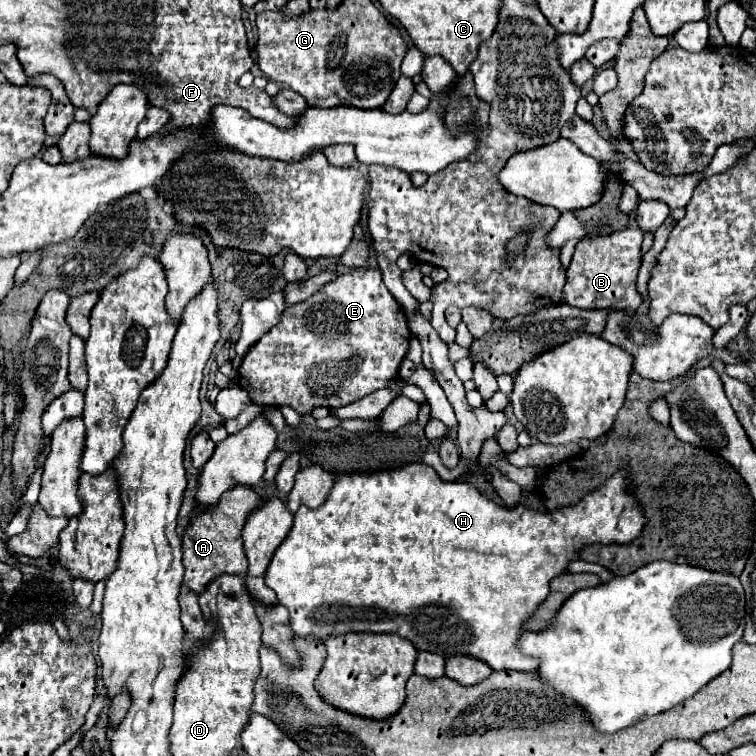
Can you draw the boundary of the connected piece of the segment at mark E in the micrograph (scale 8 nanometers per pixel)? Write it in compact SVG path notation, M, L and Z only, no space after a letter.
M357 268L339 276L339 280L321 288L317 302L299 302L281 314L281 322L273 326L259 342L255 342L239 368L239 384L247 388L251 402L257 406L291 406L299 414L307 414L317 406L339 408L361 400L363 396L385 388L387 380L397 376L397 368L407 354L411 330L403 308L391 296L381 280L381 270Z

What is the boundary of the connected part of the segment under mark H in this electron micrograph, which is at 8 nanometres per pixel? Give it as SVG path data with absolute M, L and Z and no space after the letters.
M409 462L409 464L393 468L393 470L381 470L381 472L371 472L371 474L359 474L359 472L347 474L345 472L335 480L327 500L319 508L311 510L311 508L303 506L297 510L293 528L289 530L287 538L281 542L281 546L273 554L273 560L265 572L265 582L277 594L279 604L283 604L289 610L289 626L291 626L295 636L301 636L301 638L317 636L321 640L327 636L339 636L339 634L349 634L349 632L381 632L381 634L393 632L393 634L399 634L399 636L411 640L411 644L417 650L429 650L429 652L441 654L445 658L455 656L455 654L467 654L467 656L481 658L493 670L531 672L537 668L535 664L539 664L539 662L535 658L523 656L517 650L515 642L517 642L517 636L523 632L521 630L523 620L547 598L549 580L567 572L567 564L571 560L579 558L579 550L585 544L593 544L593 542L627 544L641 534L645 518L643 518L641 510L635 506L633 496L627 494L627 488L623 482L625 482L625 472L619 472L615 476L611 476L607 482L603 482L595 492L589 492L579 504L567 506L563 510L553 510L553 512L541 514L541 512L529 510L525 506L517 506L515 510L509 510L497 502L487 500L473 484L445 482L425 462Z

